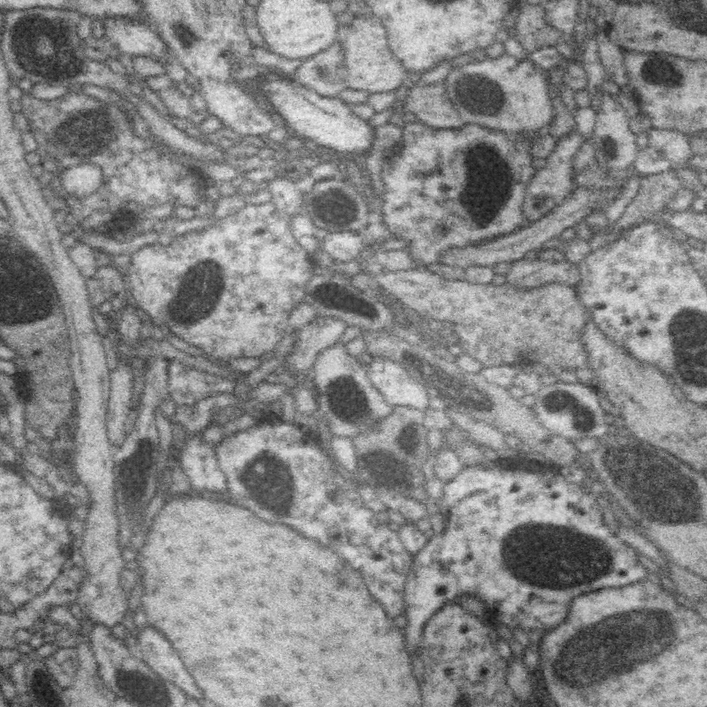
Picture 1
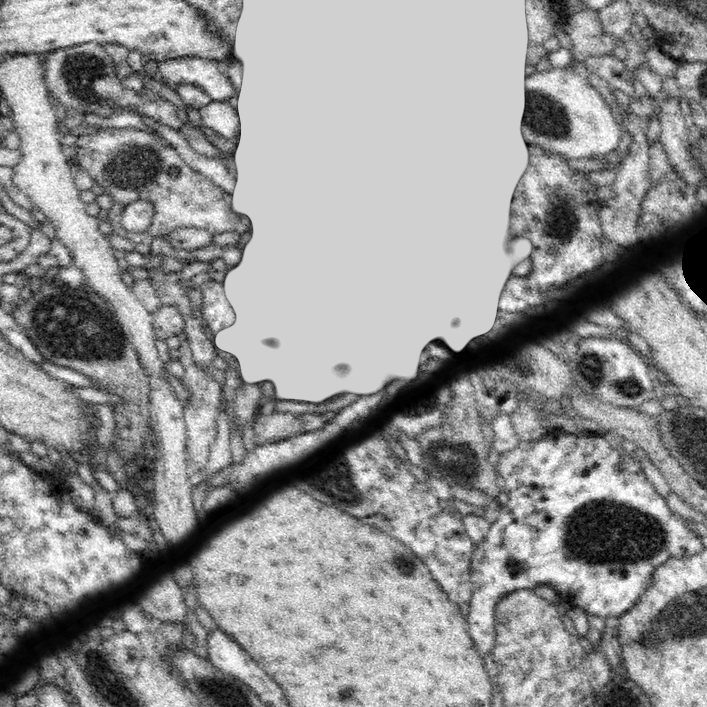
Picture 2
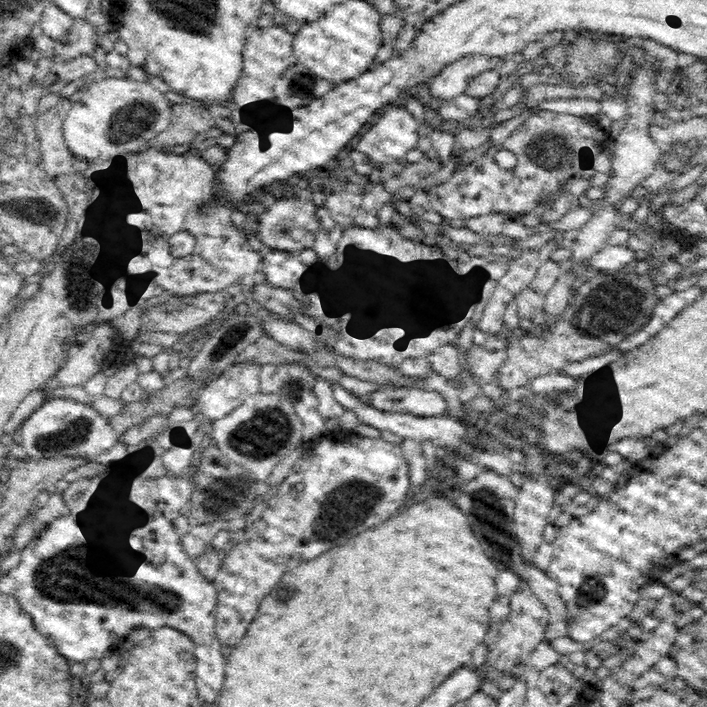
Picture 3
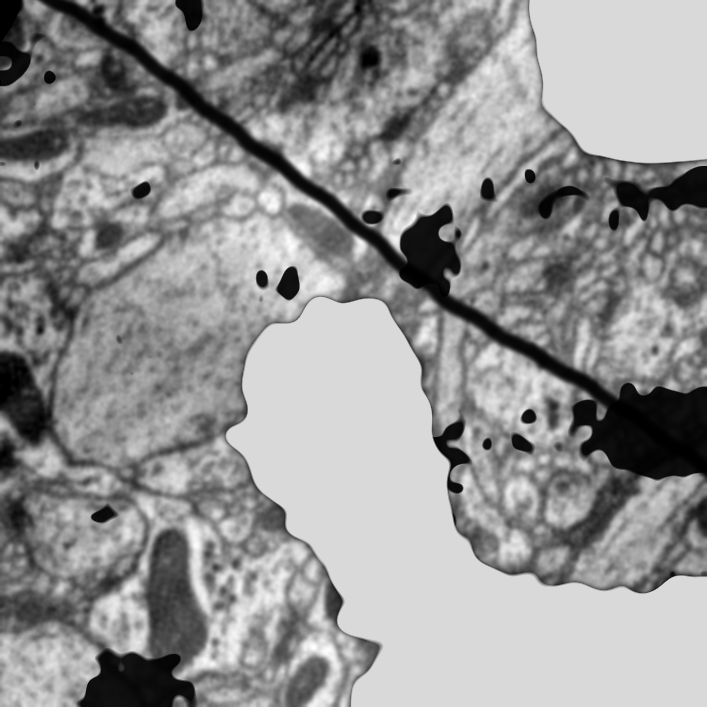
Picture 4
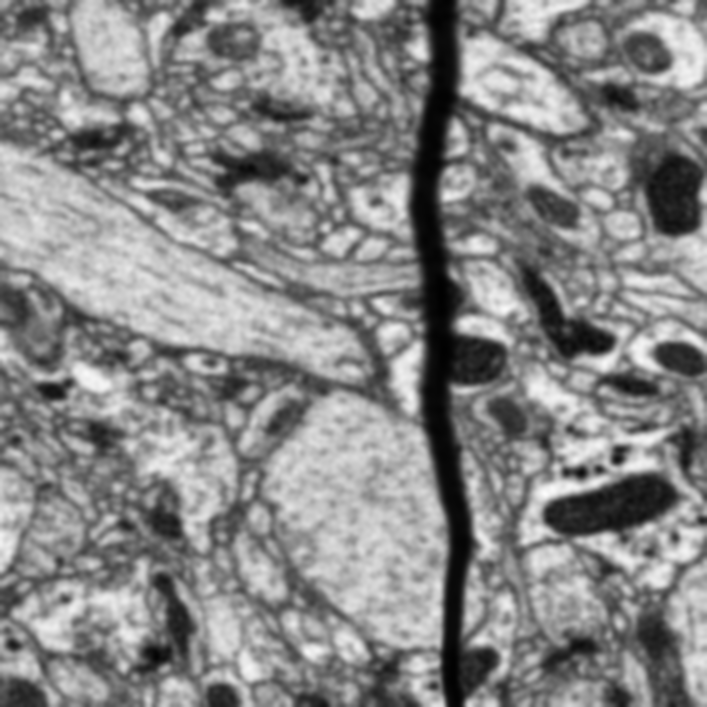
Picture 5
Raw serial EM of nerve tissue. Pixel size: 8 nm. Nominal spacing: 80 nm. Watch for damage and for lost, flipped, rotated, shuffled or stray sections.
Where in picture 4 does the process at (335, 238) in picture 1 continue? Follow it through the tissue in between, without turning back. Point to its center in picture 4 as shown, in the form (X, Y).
(520, 498)

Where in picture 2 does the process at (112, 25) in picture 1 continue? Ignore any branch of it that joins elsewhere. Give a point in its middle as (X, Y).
(209, 75)

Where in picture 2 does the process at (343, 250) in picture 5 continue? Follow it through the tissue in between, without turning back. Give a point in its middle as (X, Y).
(205, 390)

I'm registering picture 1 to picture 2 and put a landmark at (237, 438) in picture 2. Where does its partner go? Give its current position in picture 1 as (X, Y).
(155, 395)

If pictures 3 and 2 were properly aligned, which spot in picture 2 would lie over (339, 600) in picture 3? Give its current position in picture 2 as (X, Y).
(346, 572)

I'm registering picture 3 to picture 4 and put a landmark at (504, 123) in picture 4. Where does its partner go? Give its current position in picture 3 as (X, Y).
(670, 366)

